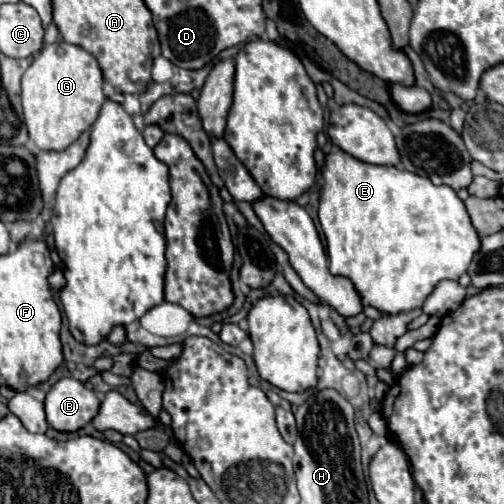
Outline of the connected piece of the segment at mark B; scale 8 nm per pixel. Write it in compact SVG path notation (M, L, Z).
M75 378L57 380L45 398L49 426L59 432L75 432L89 424L99 410L97 394Z

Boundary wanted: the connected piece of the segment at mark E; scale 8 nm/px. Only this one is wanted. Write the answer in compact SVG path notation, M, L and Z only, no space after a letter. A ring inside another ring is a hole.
M333 150L325 158L319 222L327 240L331 274L349 278L361 302L383 314L399 314L421 308L441 280L459 280L481 248L481 238L469 218L469 212L451 186L435 186L427 180L427 176L395 166L367 164L355 160L343 150Z

